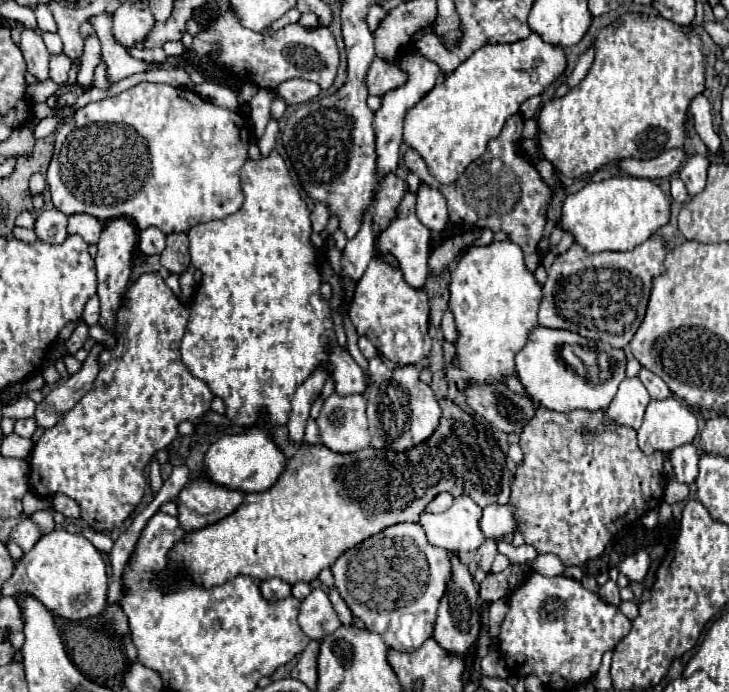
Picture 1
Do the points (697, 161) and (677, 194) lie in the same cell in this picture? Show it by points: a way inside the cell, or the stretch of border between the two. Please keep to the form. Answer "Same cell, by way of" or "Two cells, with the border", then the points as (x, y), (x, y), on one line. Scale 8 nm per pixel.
Two cells, with the border (677, 176), (681, 177), (681, 180), (683, 180), (683, 182), (685, 183), (685, 186), (689, 191), (690, 197)

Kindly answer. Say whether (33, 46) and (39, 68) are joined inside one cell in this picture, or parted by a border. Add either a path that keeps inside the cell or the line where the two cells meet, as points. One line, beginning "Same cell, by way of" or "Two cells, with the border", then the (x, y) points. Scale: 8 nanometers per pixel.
Same cell, by way of (36, 57)

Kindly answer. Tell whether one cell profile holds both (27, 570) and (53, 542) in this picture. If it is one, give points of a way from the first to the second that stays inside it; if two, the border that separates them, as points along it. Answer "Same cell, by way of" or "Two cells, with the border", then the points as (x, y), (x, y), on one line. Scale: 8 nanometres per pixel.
Same cell, by way of (42, 556)

